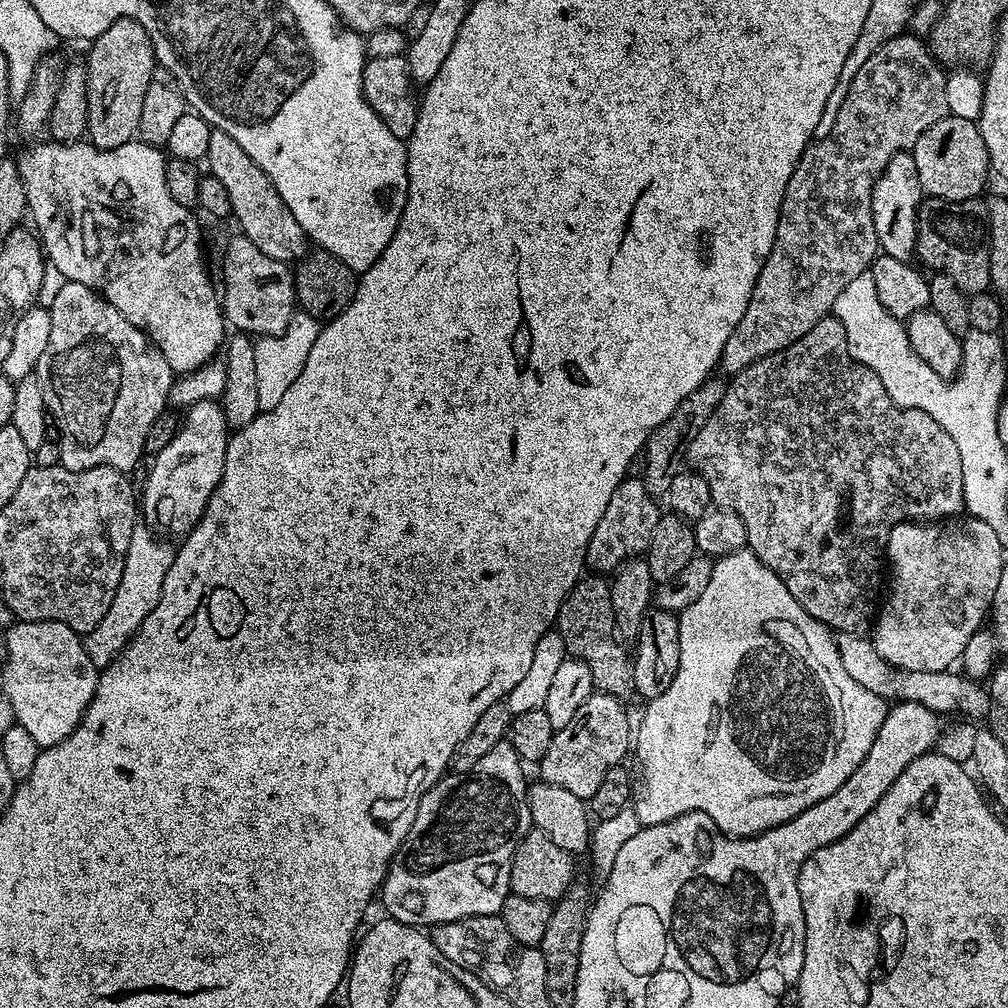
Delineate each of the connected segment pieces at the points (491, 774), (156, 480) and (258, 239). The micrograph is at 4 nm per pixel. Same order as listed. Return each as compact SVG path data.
M501 742L495 744L489 752L482 754L478 766L472 768L470 773L470 779L472 779L472 781L461 790L460 796L456 796L455 782L445 779L443 783L434 785L422 798L422 802L418 802L418 814L414 818L414 822L410 826L410 830L406 834L402 846L394 854L394 858L388 867L388 873L384 875L382 900L384 896L384 908L388 911L385 913L387 913L391 919L413 926L435 926L445 924L446 922L461 920L467 916L494 916L502 910L504 899L510 894L508 883L510 882L512 855L516 853L516 848L519 846L520 841L524 839L524 835L526 835L527 832L533 831L534 828L532 819L530 818L530 806L528 805L529 781L527 779L524 780L523 767L525 768L525 765L522 763L519 754L513 750L511 743Z
M203 400L193 404L183 416L170 446L151 457L152 469L144 480L144 492L142 488L143 519L145 516L149 525L157 529L160 527L161 533L169 532L175 538L187 536L202 518L222 478L230 435L223 407L216 400Z
M215 130L210 134L207 164L207 171L218 178L218 182L226 186L226 194L230 194L231 219L240 223L242 235L250 238L250 242L254 242L262 254L270 254L270 258L275 260L299 262L304 259L310 241L304 235L302 226L294 222L294 214L290 214L286 202L282 202L278 190L274 190L262 166L258 166L258 162L254 162L254 158L250 158L250 154L246 154L246 150L242 150L242 146L230 138L230 134Z

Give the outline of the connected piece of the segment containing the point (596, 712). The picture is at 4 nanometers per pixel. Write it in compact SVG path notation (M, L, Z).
M593 691L566 726L552 733L550 750L538 762L539 779L546 784L562 786L570 794L578 794L585 802L591 801L594 790L602 783L606 770L617 767L624 755L630 752L630 732L628 736L628 712L623 708L621 697L605 692Z

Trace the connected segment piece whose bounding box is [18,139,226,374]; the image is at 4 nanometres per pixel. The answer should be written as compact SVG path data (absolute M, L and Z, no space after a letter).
M139 139L132 140L128 144L123 144L117 148L96 148L93 144L87 142L75 142L75 143L57 143L57 142L47 142L48 144L36 144L33 148L28 148L24 152L24 157L19 157L18 163L20 165L20 177L24 183L24 193L26 194L26 202L28 203L27 211L30 213L30 220L32 220L36 225L34 225L35 231L38 233L38 239L43 247L44 255L46 257L47 263L53 264L62 272L67 281L73 280L78 282L82 286L87 288L92 288L95 292L100 293L104 299L110 302L110 306L114 306L114 310L118 310L118 314L122 314L122 318L126 318L126 322L130 322L135 328L142 328L146 335L148 335L149 340L155 344L156 349L162 353L166 358L166 362L171 366L173 373L183 374L185 372L193 372L198 370L203 364L208 364L212 359L221 351L222 345L226 340L226 321L224 318L224 309L222 307L221 297L218 295L218 288L212 285L212 280L208 277L208 268L204 265L204 252L200 249L200 224L196 221L197 213L193 209L182 206L178 202L174 202L174 197L171 196L170 190L166 190L166 156L163 151L155 144L145 144Z

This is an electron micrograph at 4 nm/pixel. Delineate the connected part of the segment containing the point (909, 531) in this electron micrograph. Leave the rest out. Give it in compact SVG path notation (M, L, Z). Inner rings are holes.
M952 518L947 522L905 522L888 532L886 564L892 567L892 585L888 601L879 609L876 629L870 632L872 645L886 663L906 672L946 672L964 655L970 638L981 631L989 615L1006 550L998 542L998 534L986 522L971 518Z

